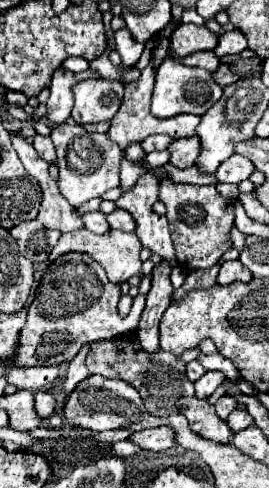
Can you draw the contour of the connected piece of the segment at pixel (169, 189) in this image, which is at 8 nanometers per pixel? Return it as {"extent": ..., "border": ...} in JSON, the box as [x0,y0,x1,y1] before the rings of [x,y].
{"extent":[158,175,234,269],"border":[[[164,175],[160,179],[158,199],[166,205],[166,217],[172,229],[170,233],[176,249],[176,259],[182,269],[210,269],[228,249],[232,249],[230,231],[234,227],[234,201],[224,199],[214,185],[182,185]]]}

